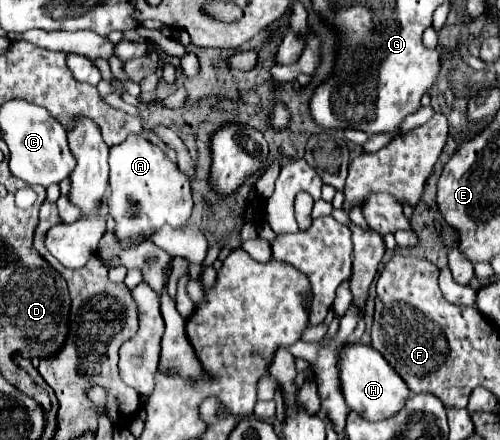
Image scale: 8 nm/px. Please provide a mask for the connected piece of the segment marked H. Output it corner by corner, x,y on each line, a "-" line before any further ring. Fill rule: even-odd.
349,342
339,350
339,380
347,406
367,420
383,420
393,416
399,408
403,408
403,400
409,396
407,384
387,364
387,360
379,356
373,346
361,342

